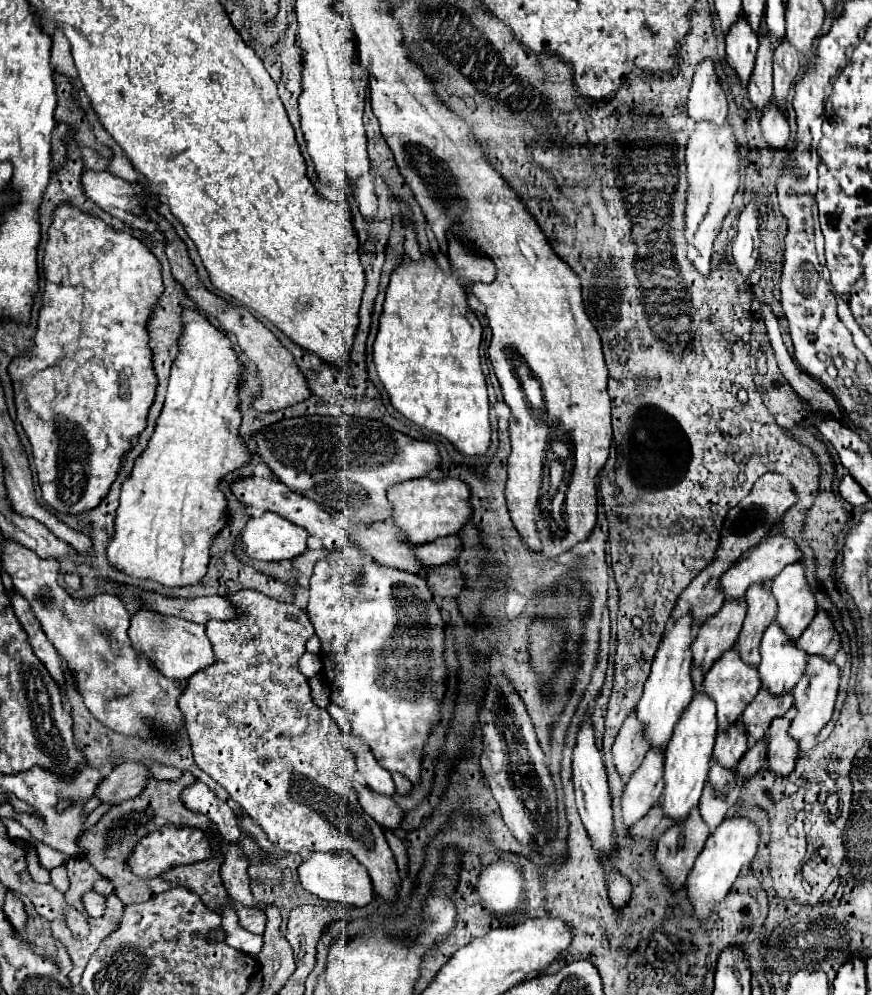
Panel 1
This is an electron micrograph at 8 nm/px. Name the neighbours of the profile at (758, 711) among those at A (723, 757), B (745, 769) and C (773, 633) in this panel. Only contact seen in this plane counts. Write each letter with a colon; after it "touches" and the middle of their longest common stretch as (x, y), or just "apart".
A: touches (746, 731)
B: touches (757, 741)
C: touches (774, 692)

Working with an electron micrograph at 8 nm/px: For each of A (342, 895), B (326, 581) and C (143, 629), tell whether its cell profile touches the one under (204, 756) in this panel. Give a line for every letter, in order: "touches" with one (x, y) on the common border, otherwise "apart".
A: touches (345, 852)
B: touches (309, 620)
C: touches (213, 654)

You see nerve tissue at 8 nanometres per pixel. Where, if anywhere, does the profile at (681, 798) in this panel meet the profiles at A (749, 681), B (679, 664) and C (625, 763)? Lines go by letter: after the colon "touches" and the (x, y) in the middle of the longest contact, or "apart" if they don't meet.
A: touches (714, 706)
B: touches (677, 721)
C: apart

